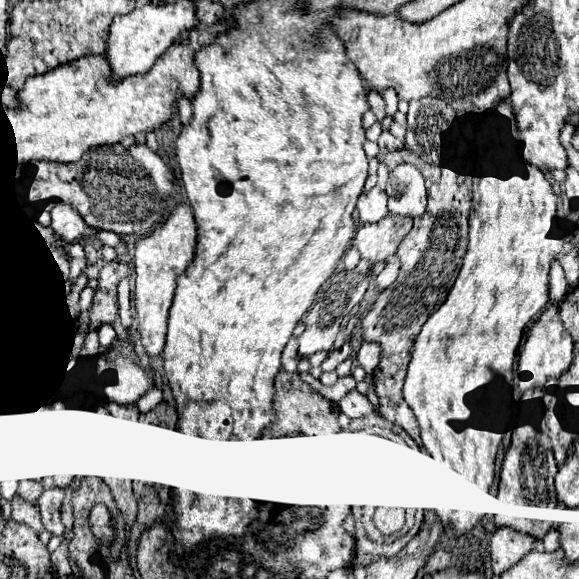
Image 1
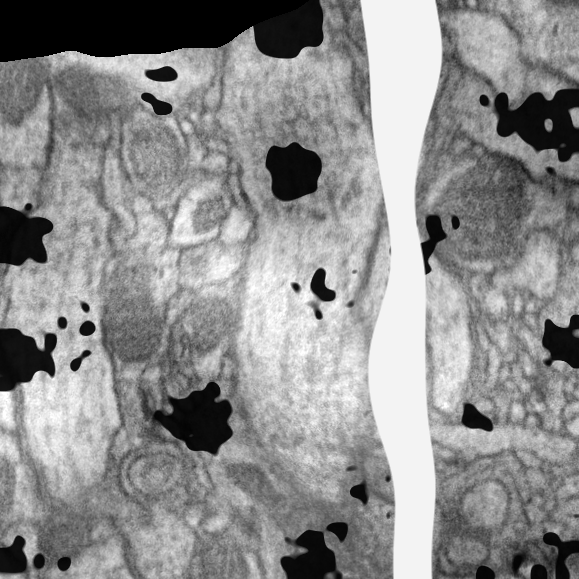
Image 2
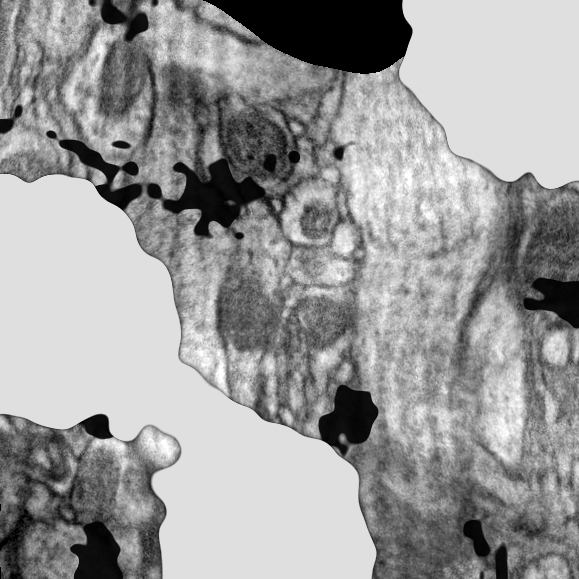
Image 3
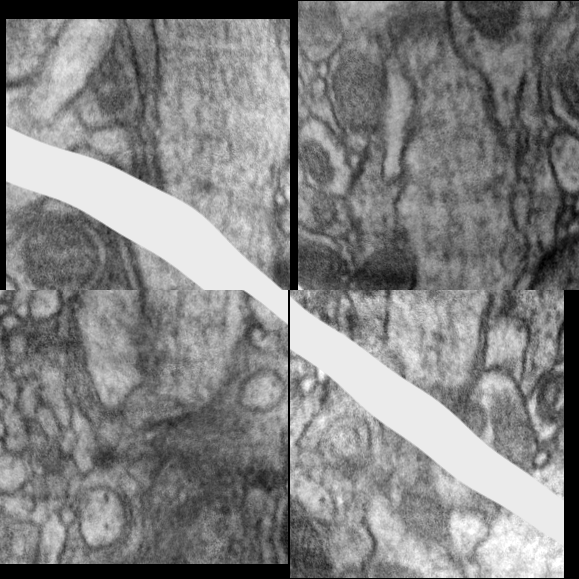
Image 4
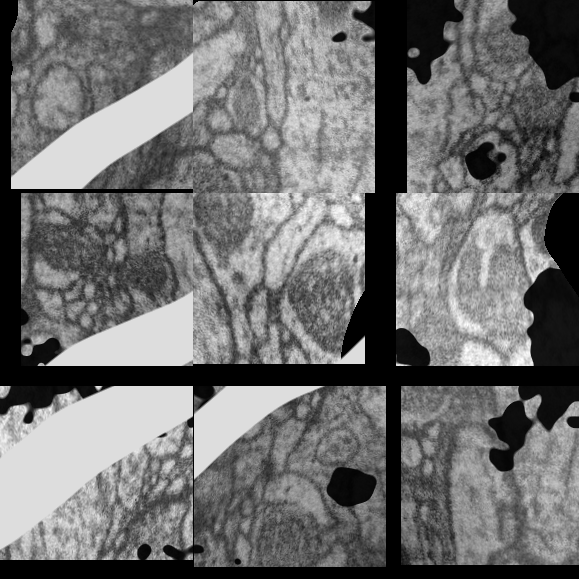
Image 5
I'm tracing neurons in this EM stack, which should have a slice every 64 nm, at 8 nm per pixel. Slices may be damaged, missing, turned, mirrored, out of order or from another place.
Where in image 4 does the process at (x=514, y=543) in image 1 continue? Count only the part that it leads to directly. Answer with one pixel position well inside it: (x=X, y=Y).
(x=467, y=527)

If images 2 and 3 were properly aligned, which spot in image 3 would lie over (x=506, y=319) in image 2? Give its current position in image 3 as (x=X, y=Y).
(x=564, y=365)

